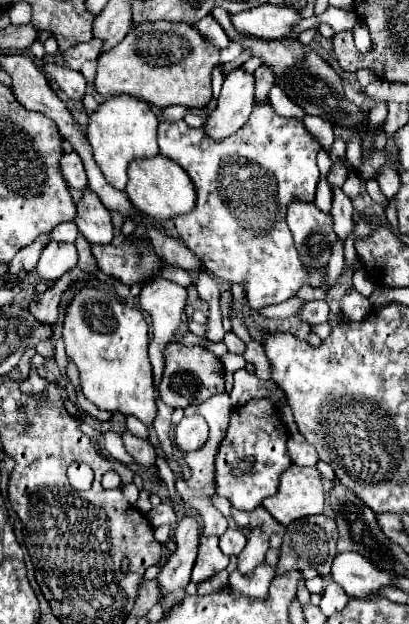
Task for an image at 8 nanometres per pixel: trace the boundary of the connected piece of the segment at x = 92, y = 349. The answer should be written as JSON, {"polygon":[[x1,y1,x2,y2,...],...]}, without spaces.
{"polygon":[[83,286,73,292,65,310,63,340,67,356,73,358,81,372,81,392,97,408,107,412,123,412,137,416,145,426,155,420,155,388,153,372,147,356,147,322,143,314,121,304,111,292]]}

